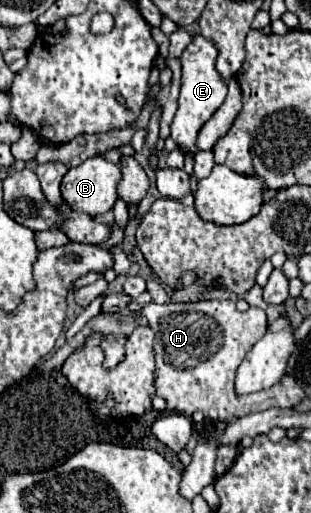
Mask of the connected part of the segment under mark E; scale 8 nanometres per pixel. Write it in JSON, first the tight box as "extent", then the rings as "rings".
{"extent":[172,35,226,155],"rings":[[[198,35],[192,39],[192,43],[184,49],[182,57],[182,91],[178,99],[178,111],[172,121],[172,141],[178,145],[178,149],[184,155],[196,155],[196,137],[202,125],[214,115],[214,111],[224,103],[226,99],[226,83],[218,75],[214,63],[216,63],[216,47],[206,37]]]}

